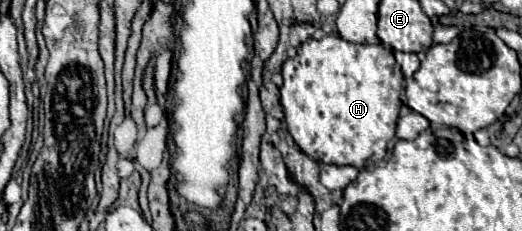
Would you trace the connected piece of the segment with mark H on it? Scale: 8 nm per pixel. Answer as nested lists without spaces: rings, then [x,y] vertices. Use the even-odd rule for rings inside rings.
[[[326,35],[322,39],[312,39],[298,47],[296,57],[286,59],[282,65],[284,85],[280,87],[280,105],[284,111],[284,121],[288,133],[296,145],[314,161],[332,165],[352,165],[366,167],[370,161],[382,161],[386,147],[396,133],[398,111],[402,107],[400,93],[404,77],[400,65],[396,63],[390,49],[384,45],[356,45],[348,43],[338,35]]]

